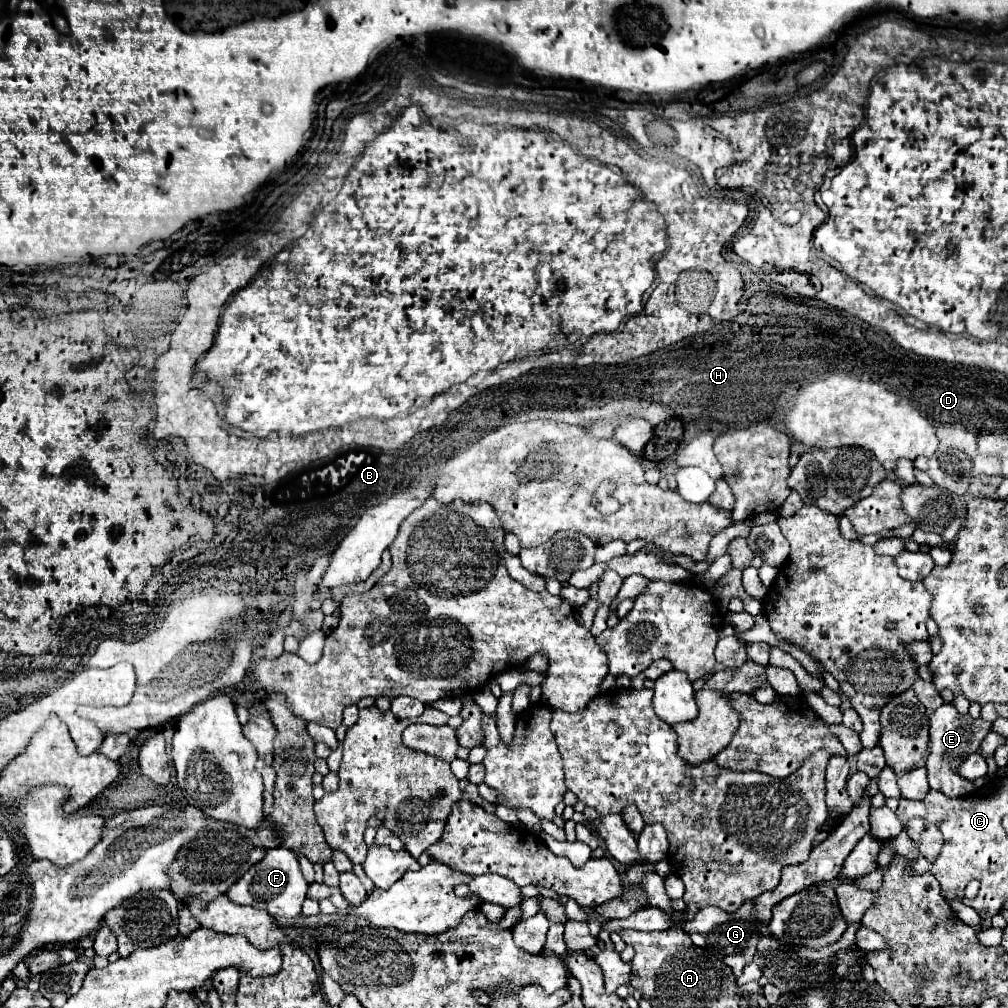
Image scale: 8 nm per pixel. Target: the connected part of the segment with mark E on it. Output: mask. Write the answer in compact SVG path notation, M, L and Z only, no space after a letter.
M943 704L941 708L937 708L931 716L931 744L929 744L929 758L927 758L927 778L929 778L929 786L933 790L943 792L949 798L961 798L973 792L973 784L965 778L961 778L957 774L959 764L979 748L979 744L983 742L983 738L989 734L991 724L977 718L973 720L971 716L961 716L953 704Z

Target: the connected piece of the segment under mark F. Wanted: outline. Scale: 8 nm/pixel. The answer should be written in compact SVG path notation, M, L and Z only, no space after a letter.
M271 848L261 862L257 862L249 872L245 872L229 890L227 898L241 906L253 906L259 910L269 912L275 918L295 918L301 914L303 900L307 896L307 880L301 874L299 862L295 852L289 848Z

